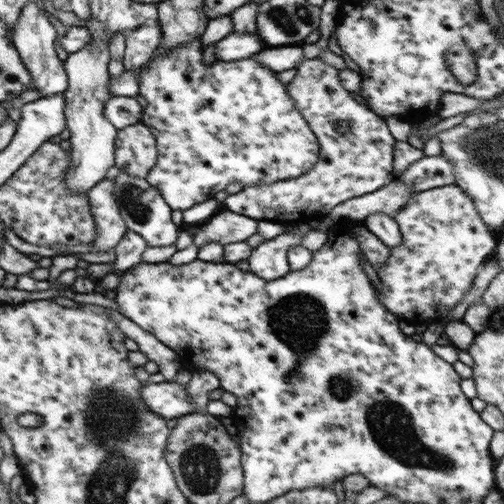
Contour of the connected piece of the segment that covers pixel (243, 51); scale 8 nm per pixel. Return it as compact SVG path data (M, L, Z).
M229 34L215 43L215 58L232 62L259 53L266 44L256 34Z

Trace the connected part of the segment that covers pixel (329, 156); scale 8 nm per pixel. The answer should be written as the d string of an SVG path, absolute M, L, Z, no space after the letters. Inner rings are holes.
M319 57L306 59L297 67L296 76L287 83L287 91L295 102L295 107L300 111L318 140L320 147L318 162L298 178L277 180L275 183L261 187L256 185L244 186L242 191L228 195L227 199L220 203L220 209L243 214L254 220L275 220L282 225L298 225L323 217L327 214L327 210L334 208L337 204L350 200L350 198L370 194L396 179L396 176L393 175L393 156L396 141L390 134L385 119L378 116L365 104L357 102L350 95L350 91L342 86L338 68L326 64ZM336 120L347 122L350 132L338 133L334 128Z

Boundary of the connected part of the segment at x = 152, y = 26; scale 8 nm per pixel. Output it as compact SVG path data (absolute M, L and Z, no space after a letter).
M157 21L140 25L125 35L124 64L126 71L137 71L152 58L161 43L162 31Z

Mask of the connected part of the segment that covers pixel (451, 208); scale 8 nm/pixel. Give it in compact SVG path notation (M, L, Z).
M455 184L414 193L409 203L402 205L394 213L393 219L398 223L402 242L389 249L387 261L381 270L377 270L381 286L375 292L376 298L388 312L400 319L411 321L415 325L438 323L441 318L449 316L449 312L465 297L467 290L470 290L478 268L495 251L497 237L490 234L482 222L472 199Z

